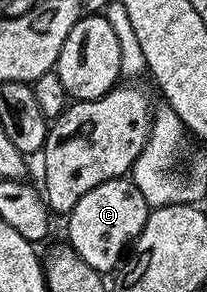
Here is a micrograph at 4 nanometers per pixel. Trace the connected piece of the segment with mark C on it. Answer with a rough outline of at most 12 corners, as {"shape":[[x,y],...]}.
{"shape":[[127,177],[81,195],[66,214],[71,249],[97,272],[120,268],[145,227]]}

